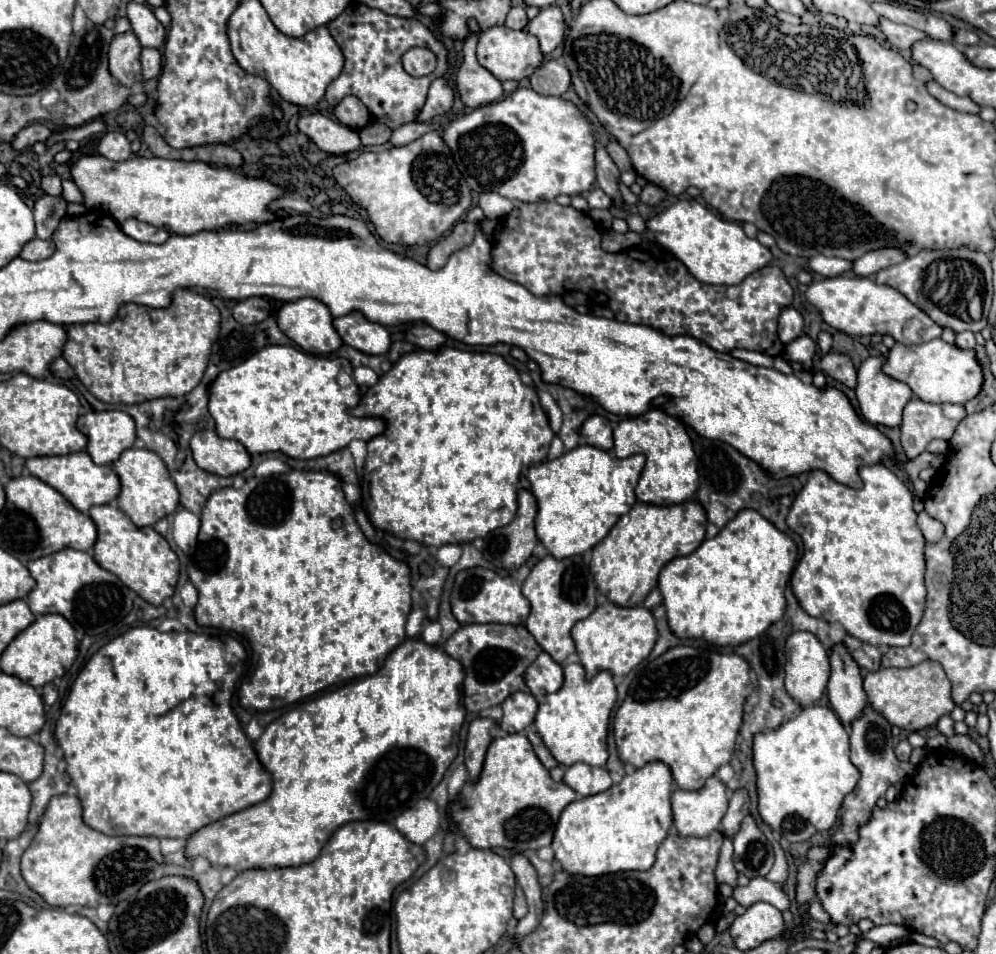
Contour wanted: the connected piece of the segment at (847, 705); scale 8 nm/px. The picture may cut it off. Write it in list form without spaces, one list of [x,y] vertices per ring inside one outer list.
[[[842,642],[834,644],[830,650],[828,698],[844,724],[850,724],[852,718],[858,718],[860,710],[866,706],[860,668]]]

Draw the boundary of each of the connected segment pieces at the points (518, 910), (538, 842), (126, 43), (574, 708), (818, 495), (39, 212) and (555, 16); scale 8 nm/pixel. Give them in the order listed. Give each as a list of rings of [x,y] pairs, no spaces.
[[[520,886],[516,888],[516,898],[514,898],[514,918],[524,918],[528,912],[528,904],[526,904],[526,898],[524,898],[524,892],[520,890]]]
[[[506,734],[490,744],[478,782],[468,782],[448,804],[448,812],[474,848],[524,852],[552,844],[560,814],[574,800],[576,792],[550,778],[524,734]]]
[[[132,32],[116,34],[110,50],[108,50],[108,60],[110,60],[110,74],[116,78],[122,86],[132,88],[134,84],[142,82],[142,72],[140,72],[140,42]]]
[[[582,664],[564,666],[564,684],[558,692],[548,694],[536,712],[536,730],[542,736],[546,748],[558,760],[558,764],[572,766],[586,762],[590,766],[606,766],[608,760],[608,722],[616,704],[618,692],[614,678],[608,670],[586,680]]]
[[[884,464],[862,466],[860,478],[864,486],[854,490],[834,482],[822,470],[810,472],[808,484],[796,496],[786,518],[788,526],[804,540],[804,556],[792,574],[792,590],[810,616],[840,622],[850,636],[862,642],[872,646],[908,646],[926,606],[924,536],[916,526],[912,492]]]
[[[42,196],[34,206],[34,220],[36,220],[36,236],[48,240],[54,230],[58,228],[60,220],[66,216],[67,203],[64,198],[56,196]]]
[[[558,6],[542,8],[540,14],[530,20],[528,32],[540,40],[540,50],[544,54],[552,52],[558,44],[562,44],[564,32],[566,32],[562,10]]]

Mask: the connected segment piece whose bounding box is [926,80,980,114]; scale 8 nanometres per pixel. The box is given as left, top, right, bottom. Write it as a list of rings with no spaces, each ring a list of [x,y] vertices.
[[[936,80],[926,82],[926,88],[928,88],[928,92],[930,92],[938,102],[942,102],[944,106],[948,106],[948,108],[952,108],[952,110],[968,112],[968,114],[978,114],[978,110],[980,110],[970,98],[962,98],[962,96],[956,96],[956,94],[952,94],[952,92],[944,90]]]

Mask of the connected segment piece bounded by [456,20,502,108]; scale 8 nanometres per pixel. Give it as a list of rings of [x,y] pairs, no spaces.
[[[468,20],[472,36],[464,42],[464,60],[460,70],[456,72],[456,88],[464,106],[478,108],[502,98],[502,84],[500,80],[480,66],[476,58],[476,44],[478,44],[478,26],[474,20]]]

